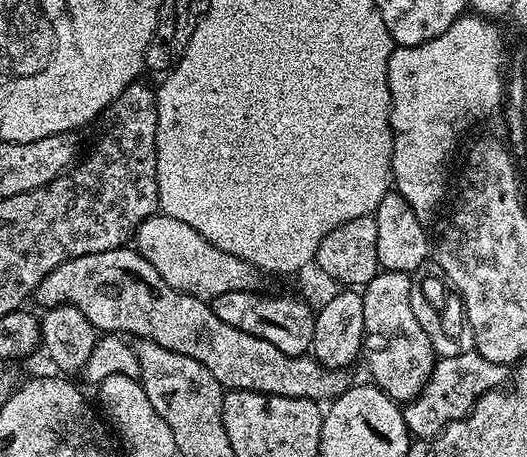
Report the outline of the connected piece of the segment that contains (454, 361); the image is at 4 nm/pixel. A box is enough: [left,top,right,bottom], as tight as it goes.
[402,351,508,439]

